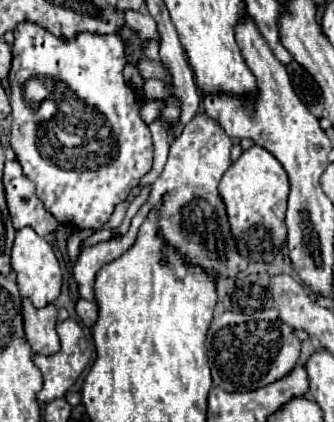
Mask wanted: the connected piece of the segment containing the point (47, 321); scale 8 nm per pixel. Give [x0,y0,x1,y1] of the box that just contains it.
[23,299,59,355]

